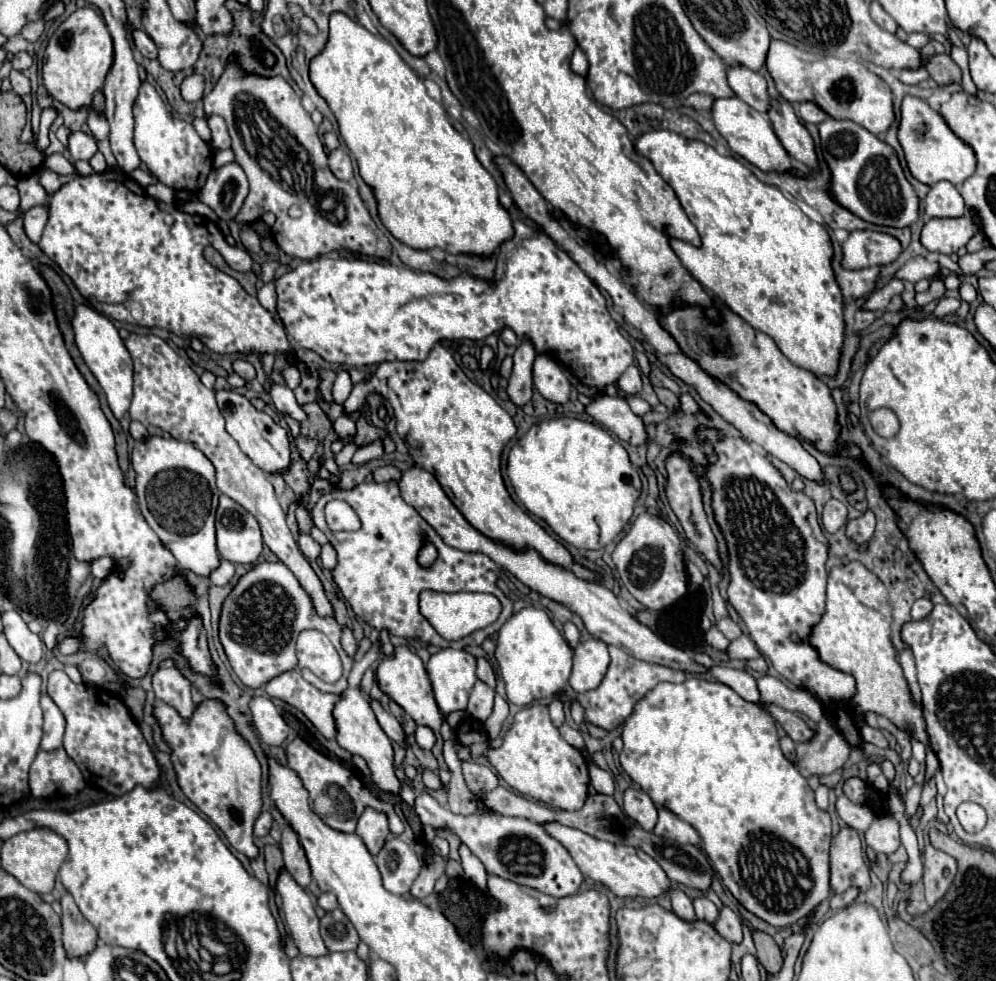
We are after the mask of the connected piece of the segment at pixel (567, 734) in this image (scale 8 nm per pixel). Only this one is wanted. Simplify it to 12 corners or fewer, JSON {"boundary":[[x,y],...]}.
{"boundary":[[567,724],[559,732],[571,746],[585,748],[585,740],[579,730]]}

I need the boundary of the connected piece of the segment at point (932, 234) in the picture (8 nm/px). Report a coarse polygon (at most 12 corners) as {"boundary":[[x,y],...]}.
{"boundary":[[931,218],[921,230],[929,252],[955,254],[977,232],[967,218]]}

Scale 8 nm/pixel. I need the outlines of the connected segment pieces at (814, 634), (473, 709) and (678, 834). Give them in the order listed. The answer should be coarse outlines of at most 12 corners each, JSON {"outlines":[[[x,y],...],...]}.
{"outlines":[[[857,560],[833,566],[807,644],[855,678],[849,700],[915,728],[891,644],[887,588]],[[477,680],[467,712],[487,720],[493,710],[495,690]],[[667,808],[653,834],[699,846],[699,834]]]}

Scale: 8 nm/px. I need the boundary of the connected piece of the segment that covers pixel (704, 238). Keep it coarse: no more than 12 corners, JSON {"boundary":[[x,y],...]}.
{"boundary":[[671,130],[633,146],[701,236],[689,274],[793,364],[833,376],[827,230]]}

